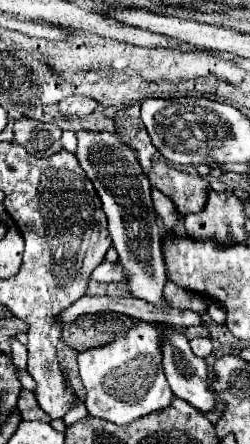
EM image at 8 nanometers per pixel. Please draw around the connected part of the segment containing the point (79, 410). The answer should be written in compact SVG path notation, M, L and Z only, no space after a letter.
M78 398L74 400L74 404L72 404L72 408L64 414L64 424L66 426L70 426L70 424L74 424L74 422L78 422L78 420L82 420L84 416L86 416L88 412L86 412L86 406L84 406L84 402L80 402Z

